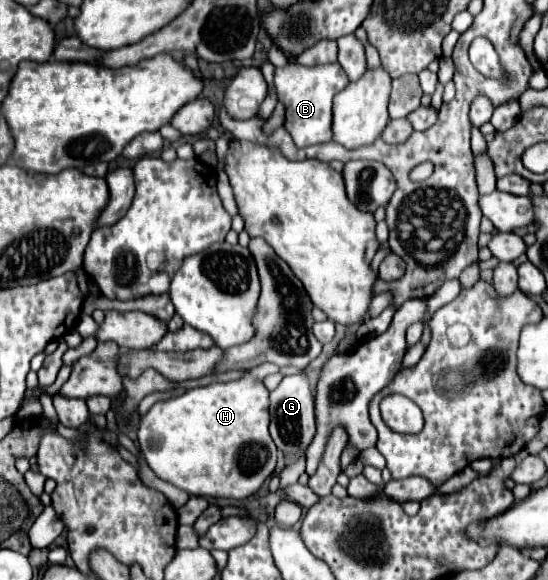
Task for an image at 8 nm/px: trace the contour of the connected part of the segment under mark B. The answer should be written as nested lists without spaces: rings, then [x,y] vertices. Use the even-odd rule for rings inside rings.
[[[289,61],[287,65],[275,69],[275,87],[279,101],[285,105],[283,127],[293,137],[297,147],[331,141],[331,101],[347,83],[349,79],[339,63],[327,63],[327,67],[299,67],[299,63]]]

